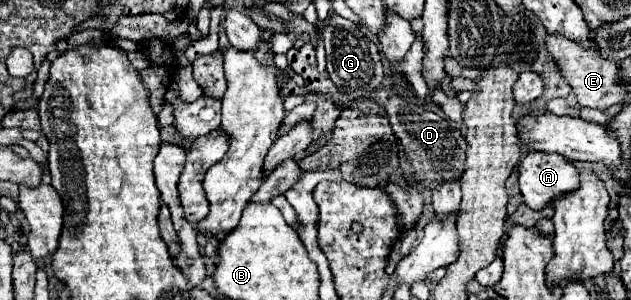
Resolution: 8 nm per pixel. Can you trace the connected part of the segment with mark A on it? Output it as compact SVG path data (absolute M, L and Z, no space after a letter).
M530 152L518 166L520 192L532 210L542 210L556 198L580 188L578 168L564 156Z

